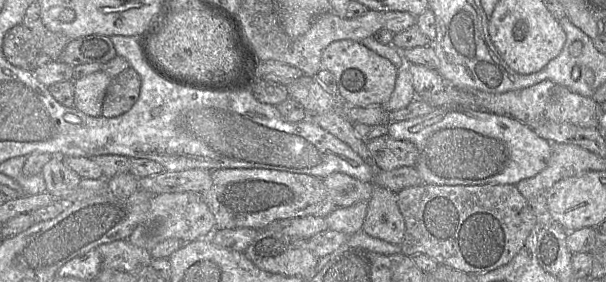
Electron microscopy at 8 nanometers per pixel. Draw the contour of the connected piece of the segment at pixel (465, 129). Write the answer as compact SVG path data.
M435 109L432 113L411 120L391 122L388 135L395 140L409 141L418 150L415 169L422 184L447 186L516 185L546 168L551 157L551 143L540 138L529 126L509 116L473 110Z

